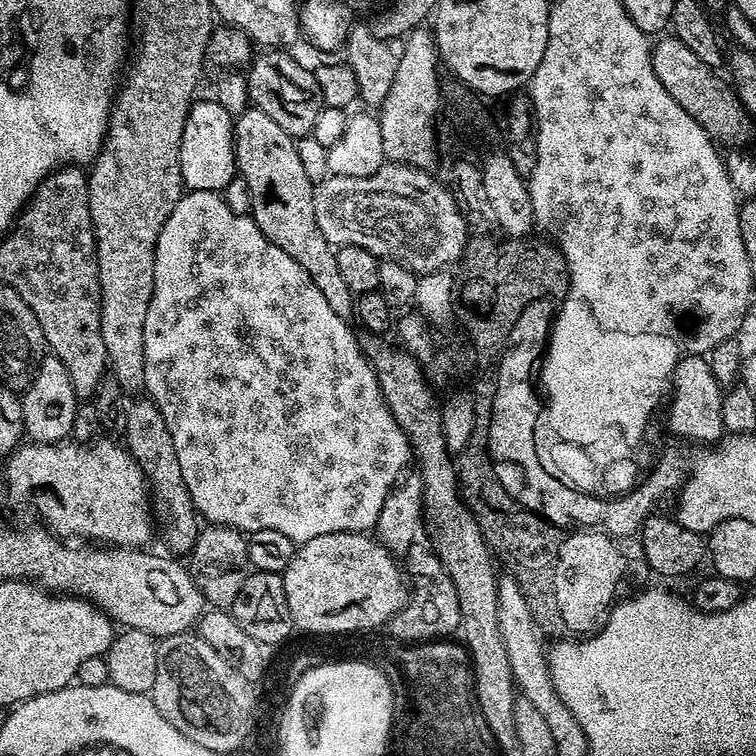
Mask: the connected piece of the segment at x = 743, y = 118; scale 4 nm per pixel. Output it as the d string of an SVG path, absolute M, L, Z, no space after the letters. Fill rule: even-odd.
M668 34L660 39L664 38L652 44L652 65L654 74L658 74L658 82L666 86L666 94L670 94L670 98L674 98L674 102L678 102L678 106L682 106L682 110L686 110L686 114L690 114L717 145L744 146L752 136L754 121L736 96L733 85L723 76L724 81L717 69L702 62L702 58L675 35Z

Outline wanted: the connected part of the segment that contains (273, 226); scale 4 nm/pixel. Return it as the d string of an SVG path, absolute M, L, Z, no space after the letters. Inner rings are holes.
M255 106L245 108L235 117L234 131L236 133L236 171L246 180L246 186L249 187L248 206L252 221L256 223L258 230L262 230L262 234L266 234L270 242L274 242L274 246L278 246L278 250L290 254L290 258L294 258L294 262L298 262L302 270L310 274L314 286L322 290L322 298L326 298L326 303L330 306L330 310L334 310L334 314L345 318L351 317L354 312L354 294L350 286L346 286L346 281L342 279L342 274L338 270L336 248L326 238L326 234L318 230L318 218L314 218L316 190L310 178L306 178L304 167L298 158L296 140L290 134L286 134L286 130L282 130L282 126L274 122L274 118L262 114L262 110L258 110Z

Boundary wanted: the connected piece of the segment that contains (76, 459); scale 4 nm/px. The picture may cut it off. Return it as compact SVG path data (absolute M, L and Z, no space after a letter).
M97 438L87 444L77 444L75 442L61 442L59 444L37 444L35 442L25 443L7 457L8 465L4 468L4 480L8 483L8 496L12 500L29 500L36 507L38 515L44 519L43 527L47 531L60 538L72 538L68 536L81 536L81 541L95 542L100 546L115 546L117 548L138 548L143 549L152 540L152 528L154 529L154 517L152 514L152 501L150 499L150 485L144 471L138 466L138 462L131 452L124 447L123 443L112 440Z

